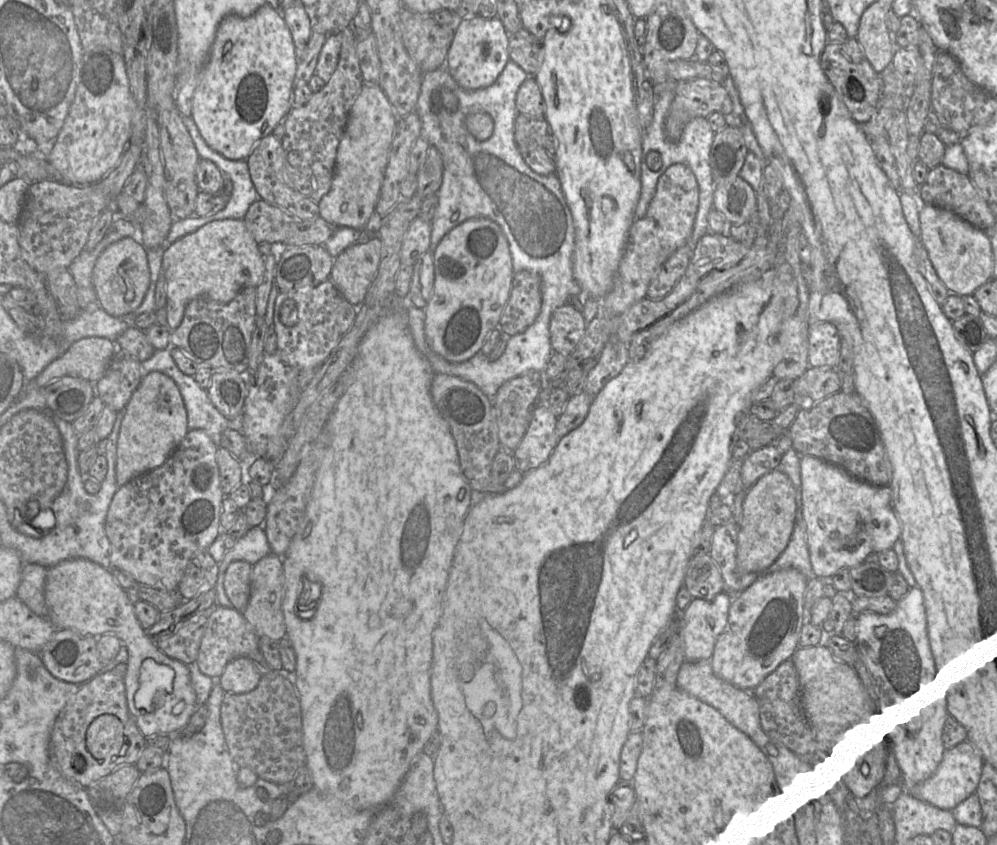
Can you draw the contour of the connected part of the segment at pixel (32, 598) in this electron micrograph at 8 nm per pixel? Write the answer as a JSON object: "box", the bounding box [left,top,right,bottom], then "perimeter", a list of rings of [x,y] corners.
{"box":[16,564,47,618],"perimeter":[[[24,564],[16,597],[33,613],[47,618],[44,586],[47,568],[38,564]]]}

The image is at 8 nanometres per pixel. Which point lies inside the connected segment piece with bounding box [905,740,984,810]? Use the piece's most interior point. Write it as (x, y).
(957, 776)

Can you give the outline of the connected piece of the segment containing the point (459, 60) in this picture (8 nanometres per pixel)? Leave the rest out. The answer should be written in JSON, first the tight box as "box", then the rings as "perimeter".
{"box":[443,15,510,91],"perimeter":[[[479,15],[462,18],[455,30],[454,39],[443,66],[463,89],[473,91],[487,88],[496,81],[510,59],[509,40],[510,35],[497,16],[491,19]]]}

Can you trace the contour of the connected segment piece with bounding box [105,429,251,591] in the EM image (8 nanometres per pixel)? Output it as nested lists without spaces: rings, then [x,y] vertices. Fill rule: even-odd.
[[[188,430],[178,447],[161,466],[133,478],[118,488],[110,503],[105,522],[112,567],[128,573],[138,583],[157,589],[177,591],[189,561],[199,552],[207,550],[222,531],[219,516],[223,498],[233,500],[240,509],[251,499],[246,482],[241,483],[229,494],[223,494],[215,457],[217,449],[218,445],[203,430]]]

